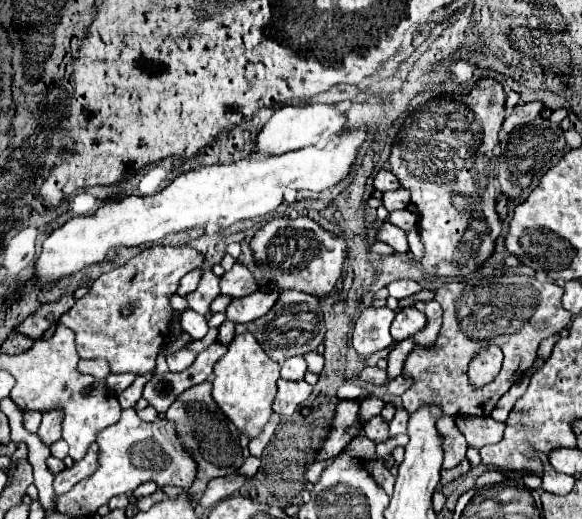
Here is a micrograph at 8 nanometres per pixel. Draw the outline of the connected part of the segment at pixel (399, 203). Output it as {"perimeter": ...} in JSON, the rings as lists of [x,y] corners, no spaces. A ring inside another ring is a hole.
{"perimeter":[[[397,189],[397,191],[383,193],[383,205],[385,205],[385,209],[389,213],[391,211],[397,211],[397,209],[405,209],[409,203],[411,203],[409,191],[405,191],[405,189]]]}

